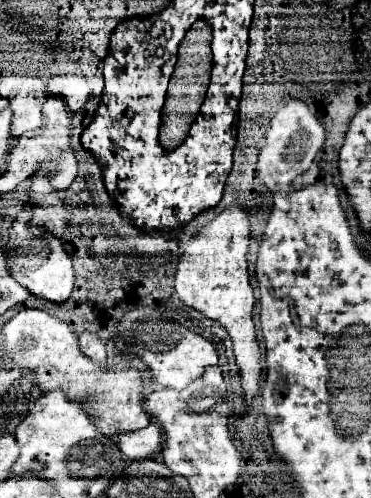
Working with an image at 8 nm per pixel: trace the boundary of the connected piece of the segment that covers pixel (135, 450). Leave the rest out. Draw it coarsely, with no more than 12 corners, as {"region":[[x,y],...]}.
{"region":[[156,423],[120,433],[116,443],[130,459],[158,457],[162,431]]}

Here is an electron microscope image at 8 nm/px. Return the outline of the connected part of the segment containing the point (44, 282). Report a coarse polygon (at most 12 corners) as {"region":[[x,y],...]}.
{"region":[[60,241],[6,245],[12,277],[32,295],[62,303],[74,259]]}

